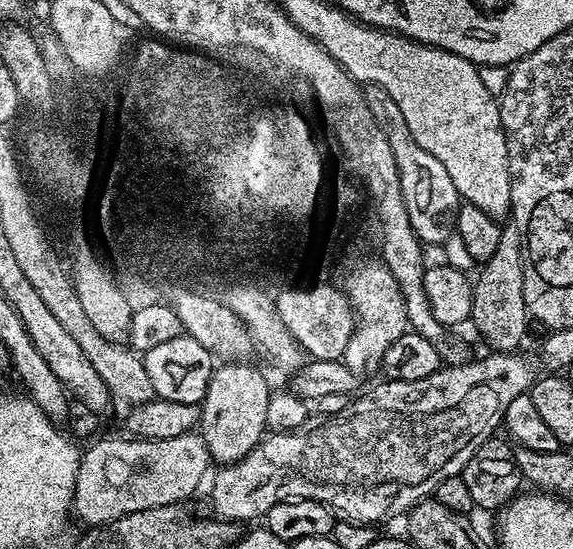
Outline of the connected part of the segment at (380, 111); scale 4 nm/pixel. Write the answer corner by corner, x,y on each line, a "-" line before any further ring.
367,84
363,88
363,95
366,106
371,110
376,123
382,126
385,137
389,140
389,146
391,146
391,152
400,174
405,206
416,236
421,243
429,246
430,244
444,245
454,235
461,203
461,197
453,183
453,178
433,154
429,154
417,144
413,134
409,131
408,122
398,109
397,102
390,98
387,90
376,84

